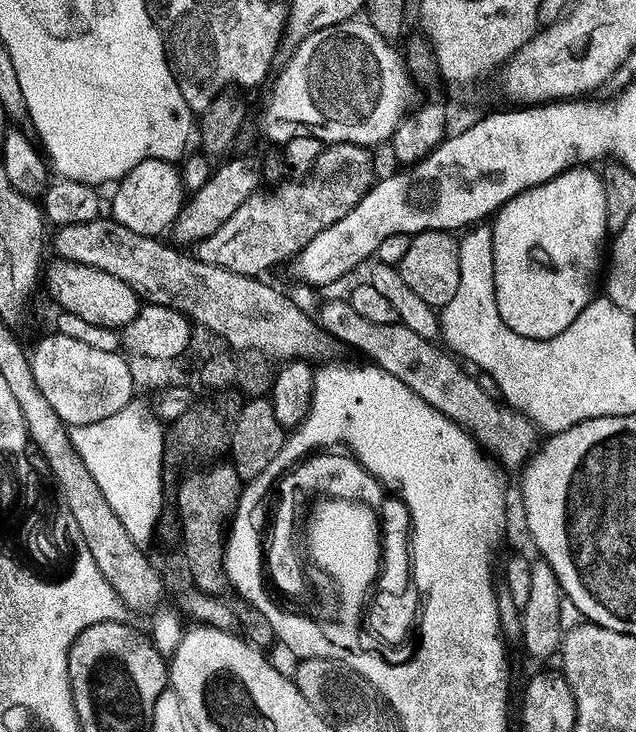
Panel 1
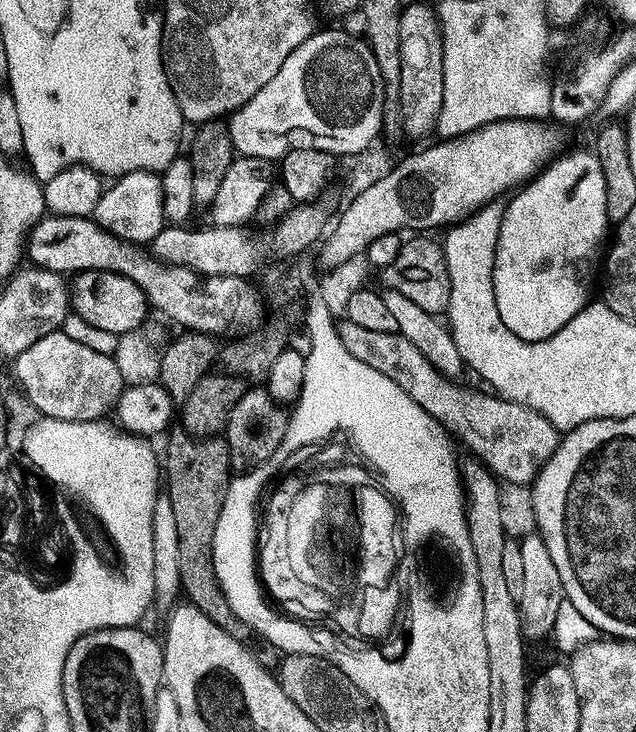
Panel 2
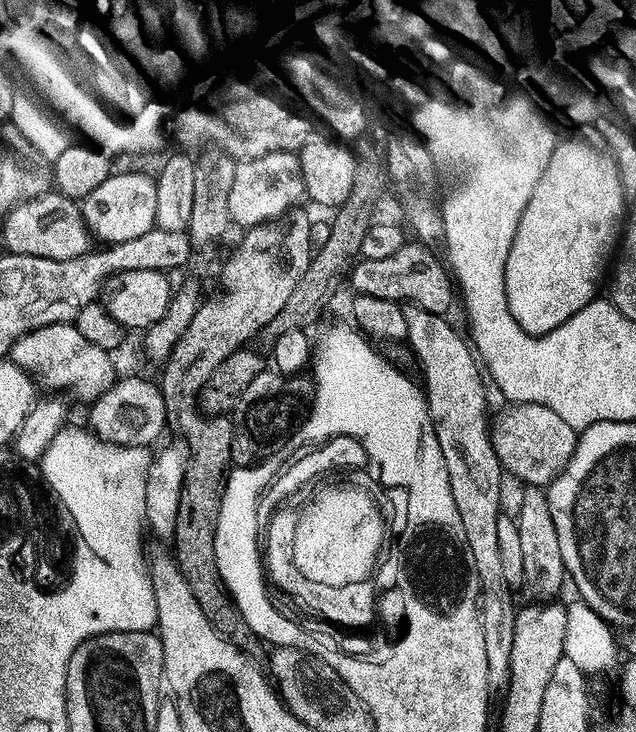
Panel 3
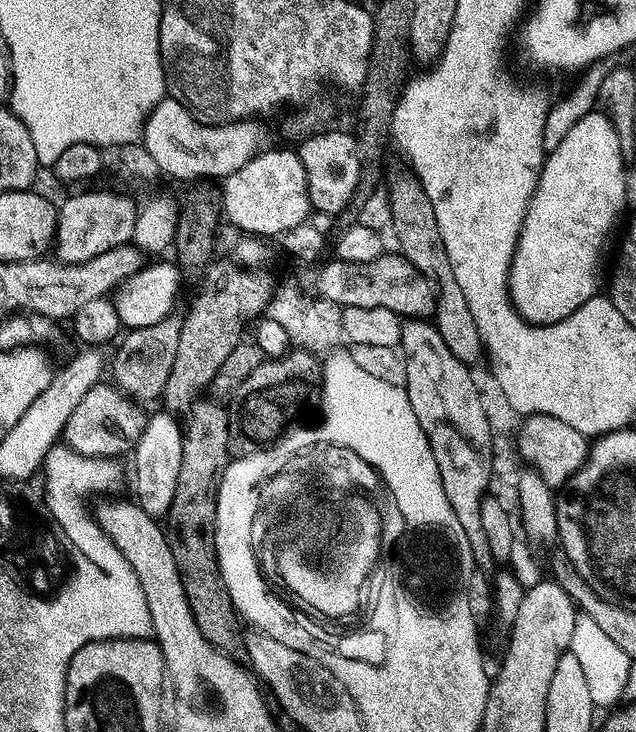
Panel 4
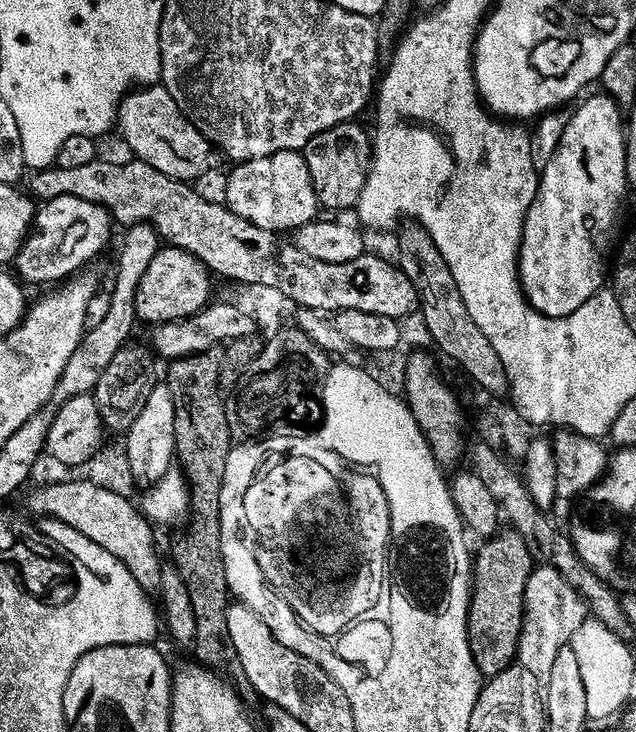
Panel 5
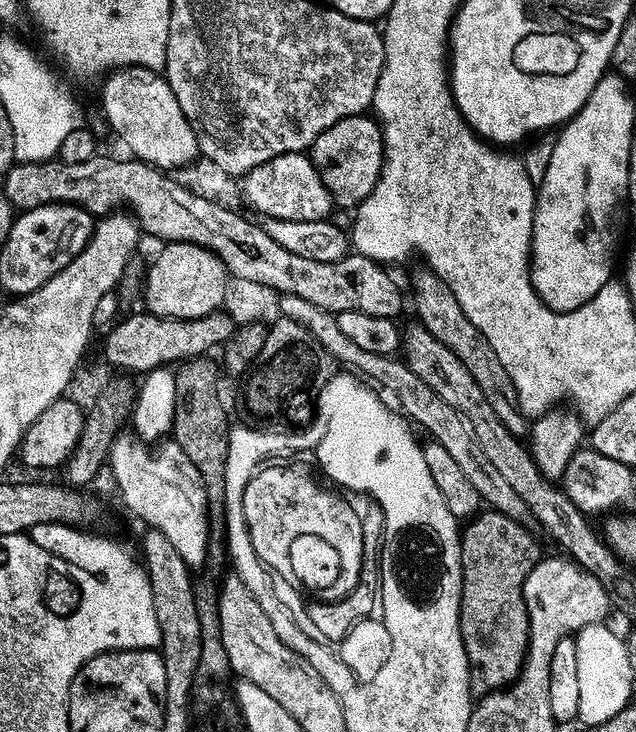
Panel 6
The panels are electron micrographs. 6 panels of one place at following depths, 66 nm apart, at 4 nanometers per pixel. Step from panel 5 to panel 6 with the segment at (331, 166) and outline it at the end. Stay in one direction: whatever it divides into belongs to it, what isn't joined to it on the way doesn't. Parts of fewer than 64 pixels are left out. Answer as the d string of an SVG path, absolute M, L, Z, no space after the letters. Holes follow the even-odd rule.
M371 115L347 116L322 130L310 149L312 165L318 170L333 201L348 210L355 209L372 193L384 165L384 135Z

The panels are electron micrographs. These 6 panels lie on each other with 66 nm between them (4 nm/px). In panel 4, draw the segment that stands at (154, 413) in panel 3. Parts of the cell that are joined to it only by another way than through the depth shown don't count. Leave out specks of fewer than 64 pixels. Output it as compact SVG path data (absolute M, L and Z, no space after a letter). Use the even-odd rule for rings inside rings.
M99 382L80 400L70 418L68 418L63 430L63 443L83 456L115 457L120 446L116 442L103 442L100 439L100 429L106 430L111 425L116 428L118 435L134 444L142 436L142 430L146 428L149 415L144 412L145 407L134 398L128 396L119 388L108 382Z

